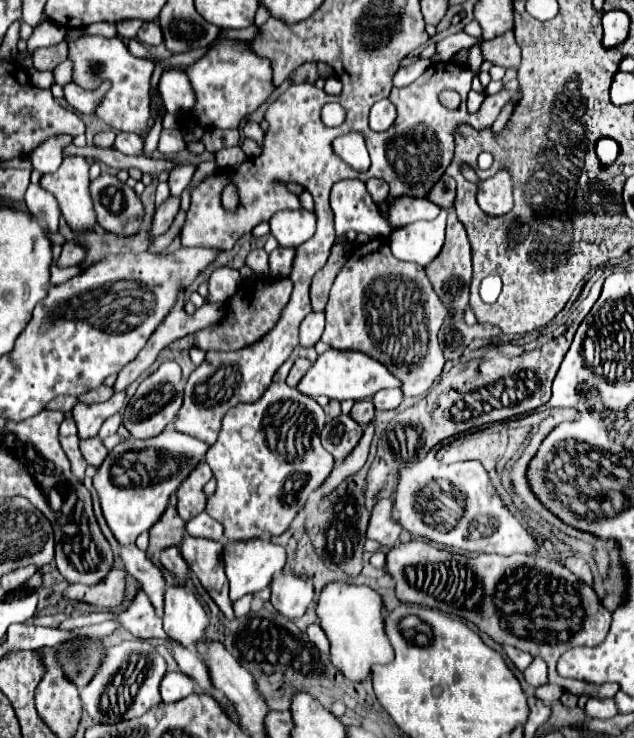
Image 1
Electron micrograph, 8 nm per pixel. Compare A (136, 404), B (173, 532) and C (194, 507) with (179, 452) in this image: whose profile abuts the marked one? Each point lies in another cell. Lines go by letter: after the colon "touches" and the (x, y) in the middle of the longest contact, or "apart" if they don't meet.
A: touches (151, 436)
B: touches (159, 518)
C: touches (188, 475)

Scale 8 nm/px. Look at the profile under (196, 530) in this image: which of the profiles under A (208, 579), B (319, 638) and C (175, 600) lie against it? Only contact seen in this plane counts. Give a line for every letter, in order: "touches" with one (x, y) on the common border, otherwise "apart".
A: touches (203, 537)
B: apart
C: apart

